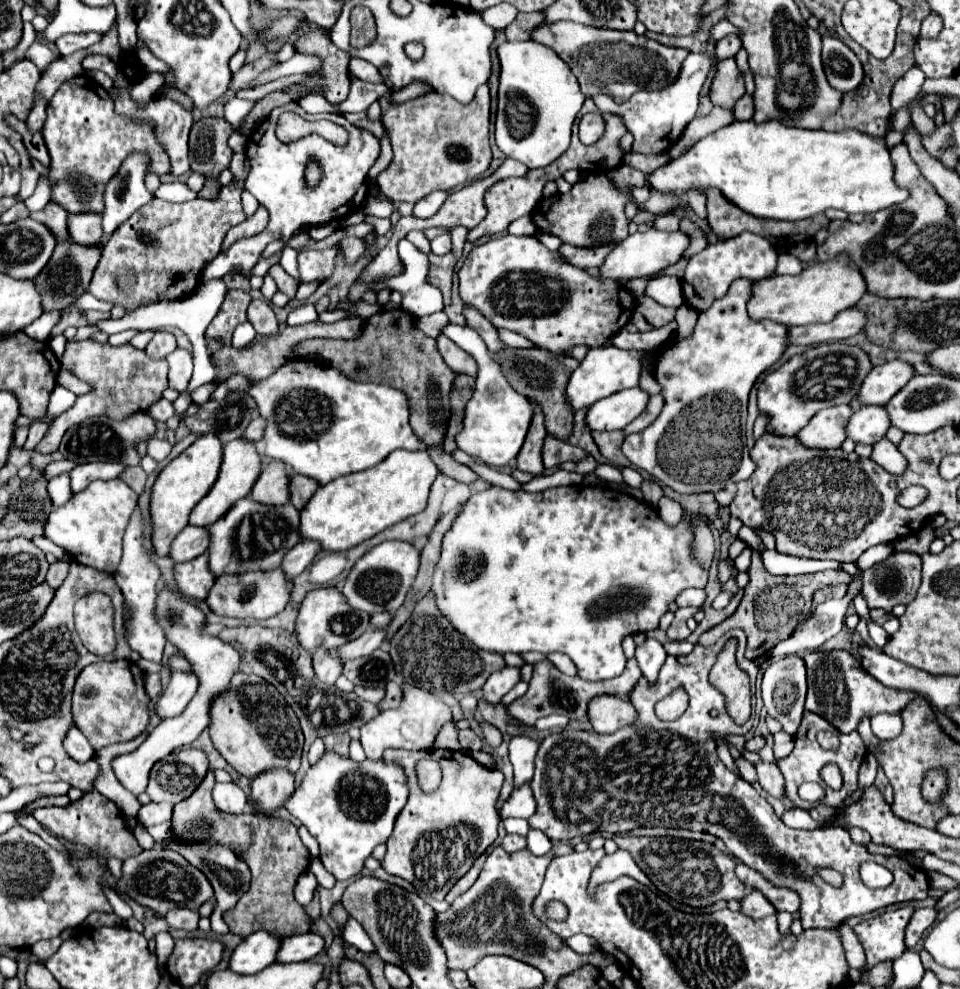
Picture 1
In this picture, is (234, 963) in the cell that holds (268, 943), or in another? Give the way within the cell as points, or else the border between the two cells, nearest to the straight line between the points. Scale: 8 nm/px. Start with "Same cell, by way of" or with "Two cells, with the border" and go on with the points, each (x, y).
Same cell, by way of (261, 955), (250, 955)

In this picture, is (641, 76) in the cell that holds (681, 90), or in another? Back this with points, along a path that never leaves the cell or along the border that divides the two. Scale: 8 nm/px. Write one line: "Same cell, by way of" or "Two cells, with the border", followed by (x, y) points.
Two cells, with the border (627, 100), (635, 92), (642, 90), (659, 91), (668, 88), (668, 85), (676, 82), (676, 77), (679, 77), (680, 69), (684, 62)

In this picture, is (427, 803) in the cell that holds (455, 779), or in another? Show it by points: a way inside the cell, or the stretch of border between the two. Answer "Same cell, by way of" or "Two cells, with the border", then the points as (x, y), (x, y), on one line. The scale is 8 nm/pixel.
Same cell, by way of (439, 806)

